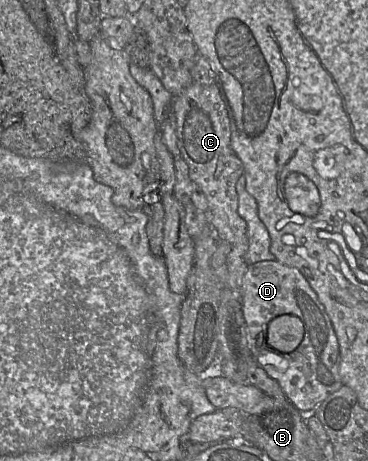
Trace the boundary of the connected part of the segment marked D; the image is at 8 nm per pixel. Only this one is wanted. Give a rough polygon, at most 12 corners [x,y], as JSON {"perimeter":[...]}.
{"perimeter":[[279,261],[249,265],[247,341],[296,315],[304,338],[256,362],[287,400],[313,413],[342,385],[340,348],[303,274]]}

